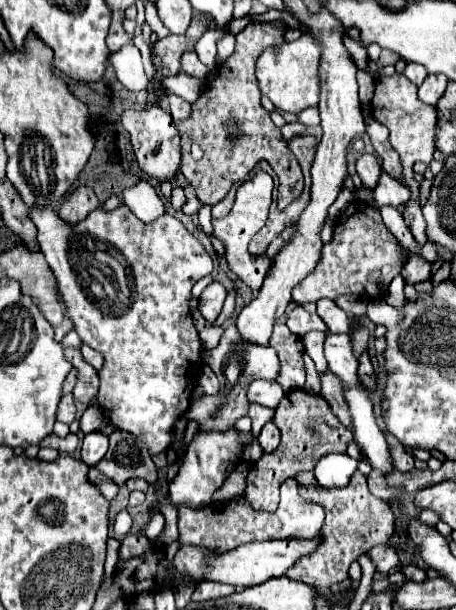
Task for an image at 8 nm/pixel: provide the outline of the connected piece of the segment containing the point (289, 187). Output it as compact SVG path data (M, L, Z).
M251 22L235 38L237 46L233 56L219 68L219 76L207 82L193 104L191 118L177 124L181 134L181 172L197 192L199 202L221 202L235 182L249 176L253 164L267 160L279 179L278 208L285 210L301 196L303 174L279 128L261 106L261 92L255 78L255 60L259 54L283 42L283 22Z

